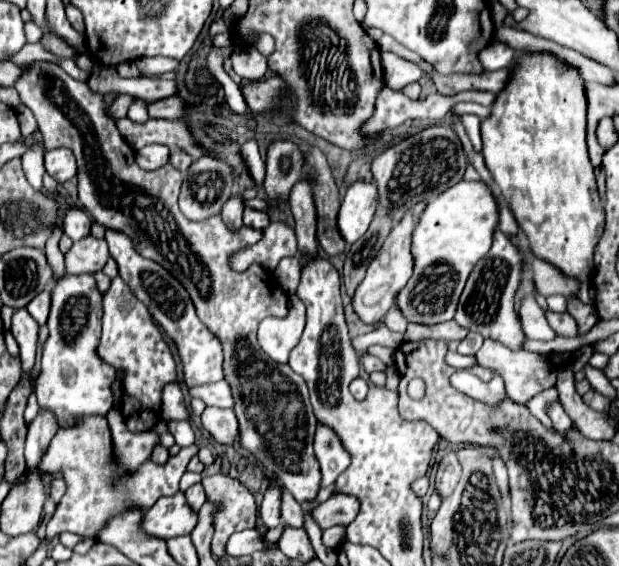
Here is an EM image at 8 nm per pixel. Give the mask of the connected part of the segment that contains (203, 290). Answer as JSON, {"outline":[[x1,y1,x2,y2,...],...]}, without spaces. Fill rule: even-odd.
{"outline":[[50,62,32,64,30,70,20,78,20,82,16,82,16,90,38,122,38,128,44,136,44,148,68,148,76,154,78,196,84,208,94,216,98,224,132,236,144,258,152,258,168,272,172,272,190,292,200,320,220,338,224,348,224,378,236,394,234,412,240,422,240,444,258,460,258,464,270,476,276,476,284,482,284,488,296,498,296,502,316,502,322,474,312,448,316,416,310,404,306,380,296,374,288,364,272,362,256,342,256,330,262,318,288,314,288,294,278,286,274,274,268,274,268,270,264,270,260,264,254,264,246,272,234,272,228,268,228,254,258,242,262,232,252,230,248,226,242,226,240,230,230,230,218,214,200,222,188,220,178,208,178,194,182,184,180,170,170,164,152,172,142,170,134,160,134,148,120,136,116,124,106,116,104,94,92,92,86,82,70,78,60,66]]}

